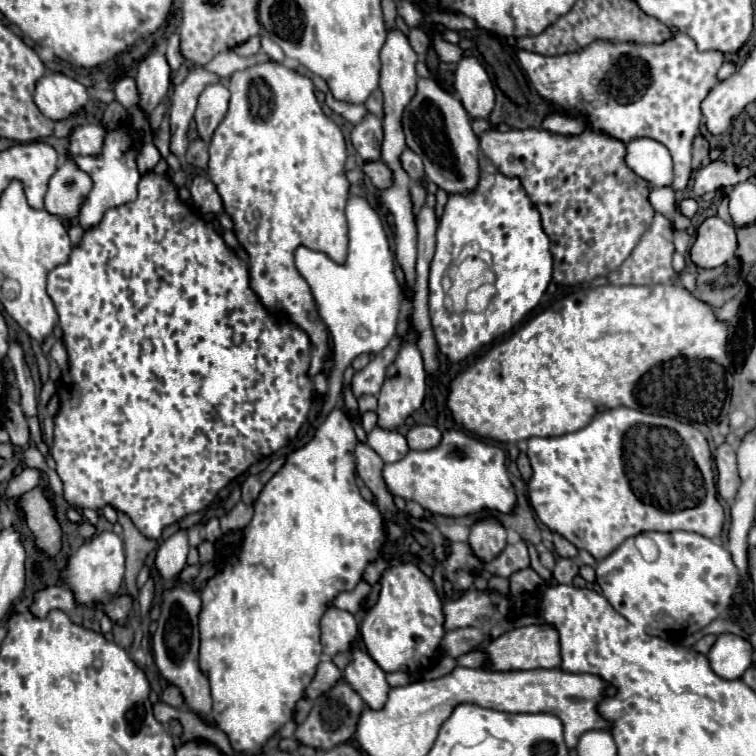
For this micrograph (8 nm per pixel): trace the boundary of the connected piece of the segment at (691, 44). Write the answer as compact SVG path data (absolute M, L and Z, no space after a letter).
M675 32L675 36L663 44L633 44L633 42L593 42L581 52L563 56L541 56L535 52L519 50L517 58L533 82L535 90L547 102L559 106L571 116L585 116L593 130L601 130L621 142L635 138L651 138L667 146L673 158L673 190L685 190L691 178L691 144L701 126L701 100L719 82L717 72L725 60L723 52L709 50L699 52L695 40L687 34Z

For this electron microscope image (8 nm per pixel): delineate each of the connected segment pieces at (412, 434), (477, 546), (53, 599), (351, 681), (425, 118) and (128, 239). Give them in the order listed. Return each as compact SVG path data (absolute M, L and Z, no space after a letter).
M415 426L407 432L407 442L411 450L429 450L439 444L441 432L435 426Z
M481 520L471 528L469 536L469 546L473 556L477 556L481 562L489 562L501 554L501 550L507 544L507 532L505 528L493 520Z
M47 586L33 594L33 604L29 606L29 610L33 612L33 616L43 618L55 608L69 612L73 606L75 606L75 600L71 590L67 590L65 586Z
M355 648L351 652L351 664L345 668L345 682L365 700L371 710L383 708L391 686L385 680L385 672L371 660L367 652Z
M419 78L417 92L401 116L407 148L421 156L425 174L447 194L471 194L479 182L479 138L471 130L471 118L463 104L445 92L435 80Z
M145 174L139 180L139 196L119 208L105 212L103 220L85 232L81 244L73 246L69 262L53 268L47 276L47 292L59 314L59 326L69 352L69 372L57 382L57 394L61 398L59 414L55 416L55 438L51 456L57 464L57 474L63 480L65 500L83 510L99 510L111 504L115 510L125 512L141 534L147 538L159 538L163 528L179 522L185 514L193 514L211 504L221 488L241 476L251 464L275 454L281 446L293 440L307 420L311 408L313 382L307 376L311 360L311 344L303 330L287 320L267 316L259 300L249 288L247 262L239 260L223 242L223 238L207 224L195 208L181 202L177 188L167 176Z

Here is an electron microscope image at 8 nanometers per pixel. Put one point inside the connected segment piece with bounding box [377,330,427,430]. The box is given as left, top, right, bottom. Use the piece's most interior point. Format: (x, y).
(404, 389)

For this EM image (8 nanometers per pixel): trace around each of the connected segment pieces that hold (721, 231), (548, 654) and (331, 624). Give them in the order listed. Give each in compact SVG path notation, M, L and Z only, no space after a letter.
M713 216L697 228L697 238L689 254L697 268L717 268L731 260L735 250L735 228L723 222L719 216Z
M531 624L523 628L513 628L493 640L485 652L489 654L491 670L535 670L535 668L559 668L559 632L553 624Z
M331 606L321 618L321 644L323 654L335 656L339 652L349 652L351 642L357 638L359 626L351 612L343 612Z

